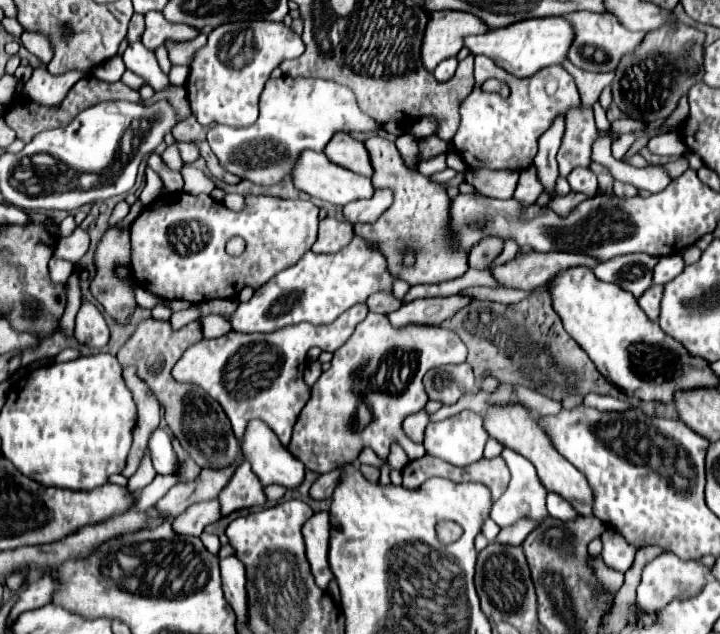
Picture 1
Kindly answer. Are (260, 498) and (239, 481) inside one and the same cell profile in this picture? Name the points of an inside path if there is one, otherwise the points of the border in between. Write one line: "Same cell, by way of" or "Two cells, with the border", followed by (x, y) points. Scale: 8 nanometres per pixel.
Same cell, by way of (248, 487)

